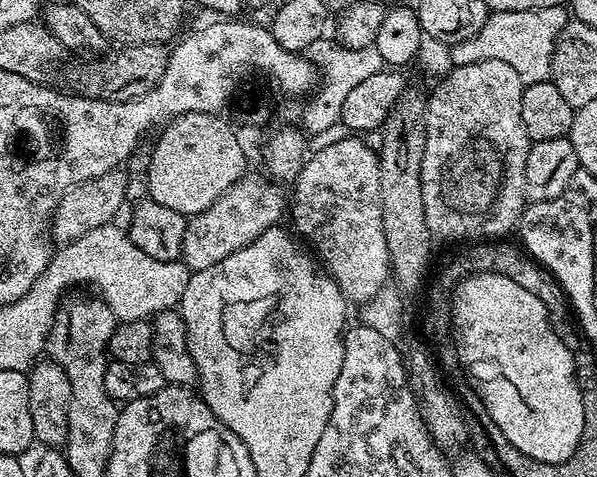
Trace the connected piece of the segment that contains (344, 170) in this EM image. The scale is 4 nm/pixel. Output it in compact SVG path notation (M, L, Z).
M346 137L335 141L331 145L327 145L323 149L313 151L312 154L306 158L305 164L301 166L301 172L297 174L295 182L292 184L291 190L291 219L293 215L293 227L292 230L296 232L298 236L306 235L311 242L317 246L316 254L325 261L324 266L326 272L332 276L332 278L339 285L342 294L348 302L357 302L357 305L363 305L373 299L374 296L381 291L381 288L388 282L389 279L389 254L387 253L387 237L383 237L383 209L381 208L381 198L379 197L379 165L381 164L380 154L376 150L373 151L364 143L364 138L361 137Z

